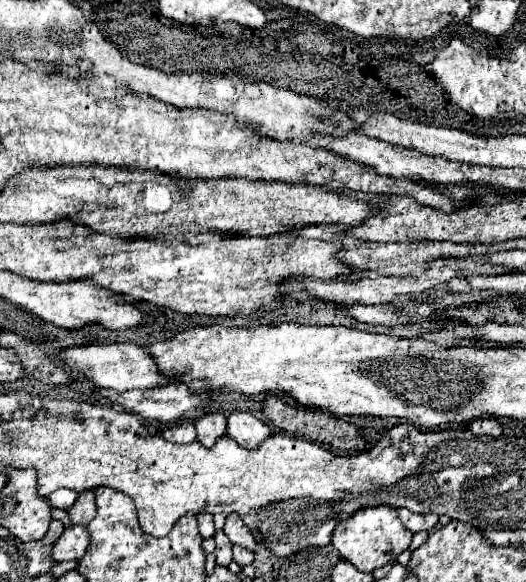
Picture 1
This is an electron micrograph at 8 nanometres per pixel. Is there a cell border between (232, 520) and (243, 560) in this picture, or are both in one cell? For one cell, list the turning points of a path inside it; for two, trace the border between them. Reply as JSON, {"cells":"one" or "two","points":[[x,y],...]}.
{"cells":"two","points":[[233,545],[243,546],[244,548],[250,550],[250,552],[254,553]]}

